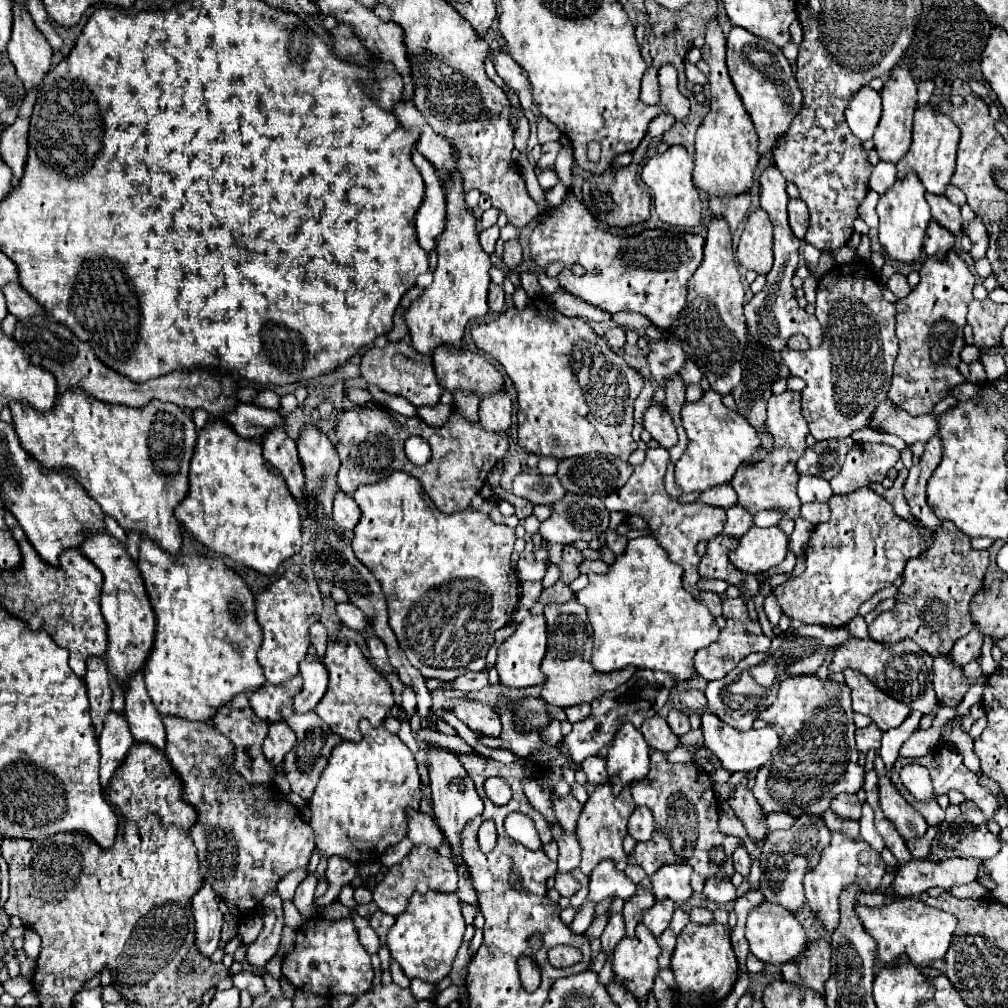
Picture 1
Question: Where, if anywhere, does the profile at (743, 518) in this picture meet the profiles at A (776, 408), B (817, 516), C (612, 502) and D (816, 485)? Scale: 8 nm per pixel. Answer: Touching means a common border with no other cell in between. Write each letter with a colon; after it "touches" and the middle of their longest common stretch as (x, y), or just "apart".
A: touches (744, 509)
B: apart
C: touches (725, 521)
D: apart

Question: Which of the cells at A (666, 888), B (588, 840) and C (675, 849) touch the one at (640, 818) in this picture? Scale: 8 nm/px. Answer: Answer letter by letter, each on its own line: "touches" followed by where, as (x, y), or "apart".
A: apart
B: touches (628, 819)
C: touches (654, 821)

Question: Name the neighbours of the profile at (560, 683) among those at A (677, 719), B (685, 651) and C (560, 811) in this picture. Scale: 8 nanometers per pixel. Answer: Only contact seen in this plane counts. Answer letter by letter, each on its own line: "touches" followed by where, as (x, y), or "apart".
A: apart
B: touches (591, 645)
C: apart

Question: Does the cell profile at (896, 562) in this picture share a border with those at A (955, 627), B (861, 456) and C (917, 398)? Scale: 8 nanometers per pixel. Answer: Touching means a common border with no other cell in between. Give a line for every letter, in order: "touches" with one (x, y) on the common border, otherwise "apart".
A: touches (911, 559)
B: touches (852, 492)
C: apart

